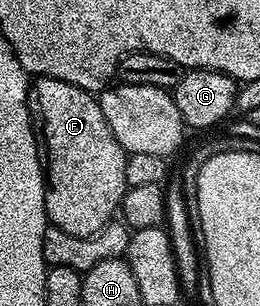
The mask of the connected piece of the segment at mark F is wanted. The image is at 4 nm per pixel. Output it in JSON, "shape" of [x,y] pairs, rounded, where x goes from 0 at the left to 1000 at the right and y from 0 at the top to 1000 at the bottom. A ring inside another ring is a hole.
{"shape":[[[150,248],[112,278],[112,376],[150,422],[150,458],[181,500],[185,729],[258,765],[365,765],[365,752],[454,703],[488,611],[488,500],[442,464],[442,438],[427,438],[385,324],[304,281],[273,281],[273,268]]]}

